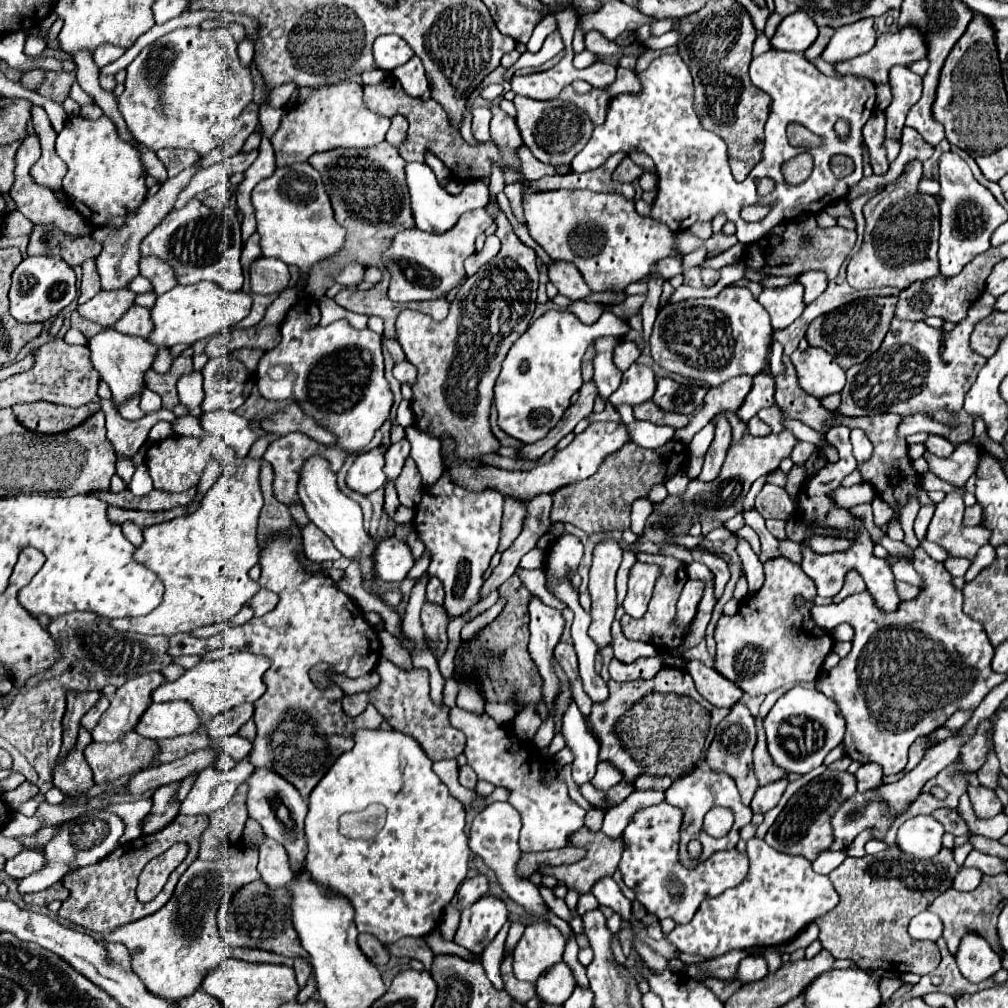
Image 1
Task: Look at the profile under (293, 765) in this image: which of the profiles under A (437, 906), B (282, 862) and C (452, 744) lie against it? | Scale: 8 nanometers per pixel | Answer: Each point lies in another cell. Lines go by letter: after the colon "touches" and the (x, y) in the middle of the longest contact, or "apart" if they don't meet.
A: touches (341, 753)
B: apart
C: touches (359, 713)

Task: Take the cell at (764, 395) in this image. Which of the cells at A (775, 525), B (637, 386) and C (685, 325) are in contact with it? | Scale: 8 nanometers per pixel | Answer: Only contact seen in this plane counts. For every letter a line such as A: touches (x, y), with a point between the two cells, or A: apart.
A: apart
B: apart
C: touches (760, 372)

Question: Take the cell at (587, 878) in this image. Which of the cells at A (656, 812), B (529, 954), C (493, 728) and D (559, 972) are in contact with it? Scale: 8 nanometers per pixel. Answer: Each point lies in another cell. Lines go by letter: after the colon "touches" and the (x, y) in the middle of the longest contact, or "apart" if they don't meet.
A: touches (622, 851)
B: apart
C: touches (573, 833)
D: apart

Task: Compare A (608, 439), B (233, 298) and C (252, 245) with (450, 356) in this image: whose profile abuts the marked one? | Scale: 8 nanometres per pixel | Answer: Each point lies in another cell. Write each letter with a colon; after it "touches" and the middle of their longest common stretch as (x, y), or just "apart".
A: touches (455, 447)
B: apart
C: apart

